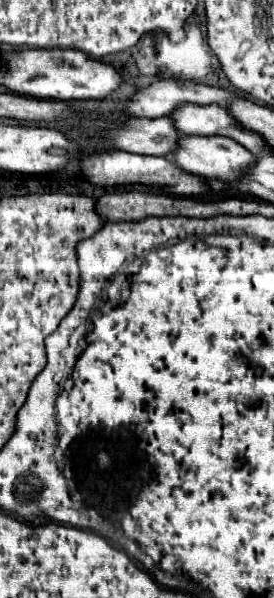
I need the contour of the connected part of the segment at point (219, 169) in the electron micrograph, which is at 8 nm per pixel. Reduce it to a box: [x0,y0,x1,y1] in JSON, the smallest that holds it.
[166,135,256,177]

